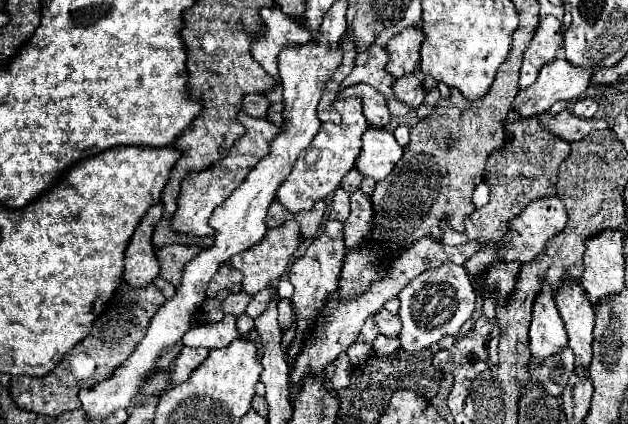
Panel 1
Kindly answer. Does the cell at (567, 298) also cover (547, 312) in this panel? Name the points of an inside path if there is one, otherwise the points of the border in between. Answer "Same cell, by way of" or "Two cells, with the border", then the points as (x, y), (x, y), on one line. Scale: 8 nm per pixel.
Two cells, with the border (554, 295), (554, 301), (557, 305), (557, 310), (559, 311), (561, 318), (563, 319), (565, 330), (568, 336), (568, 347)

